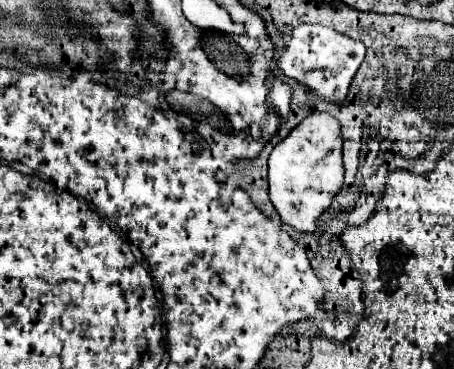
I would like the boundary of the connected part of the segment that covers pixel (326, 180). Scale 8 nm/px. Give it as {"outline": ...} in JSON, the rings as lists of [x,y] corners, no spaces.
{"outline":[[[322,113],[310,115],[296,129],[290,131],[270,153],[270,199],[280,213],[282,221],[292,225],[296,231],[314,231],[320,215],[330,207],[332,197],[340,191],[344,179],[342,167],[342,135],[340,123]]]}

